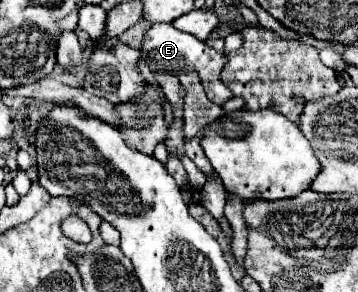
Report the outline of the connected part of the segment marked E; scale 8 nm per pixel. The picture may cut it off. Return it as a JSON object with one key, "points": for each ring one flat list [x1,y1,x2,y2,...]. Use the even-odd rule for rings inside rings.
{"points":[[154,24,148,28,144,42,142,42,142,52,148,52,146,64,150,66,152,72,168,72,168,74,184,74,184,72,198,72,202,86,206,90,206,96,222,106,224,102,228,102,232,98,232,90,228,90,228,86,224,86,224,82,220,80,220,72,226,66,226,54,224,52,216,52,214,48,210,48,206,42,198,40,192,34,180,32,176,30,172,24]]}

